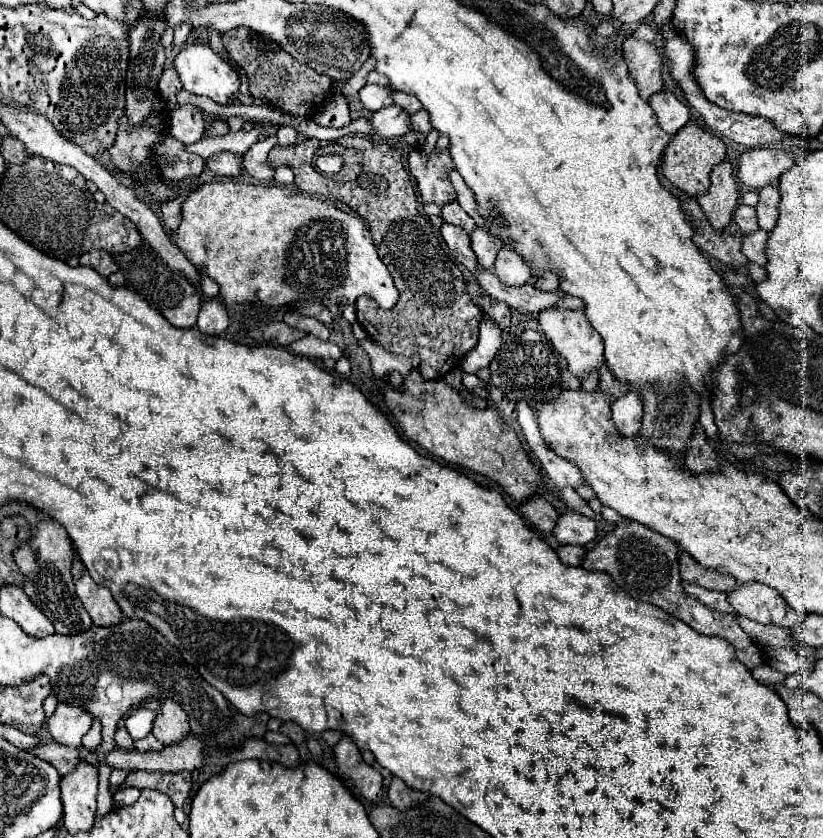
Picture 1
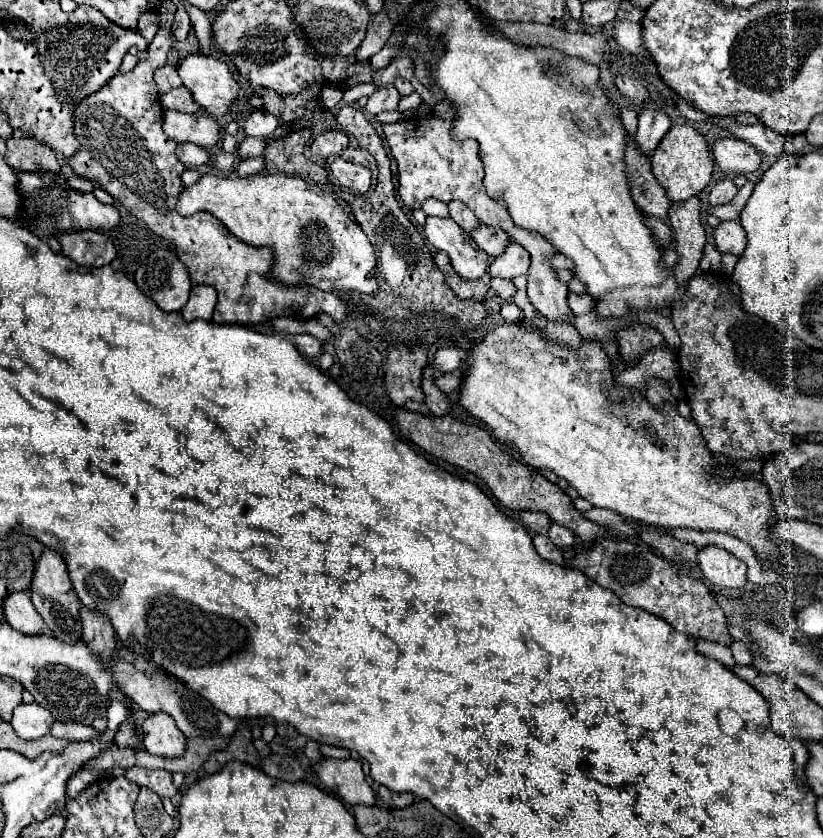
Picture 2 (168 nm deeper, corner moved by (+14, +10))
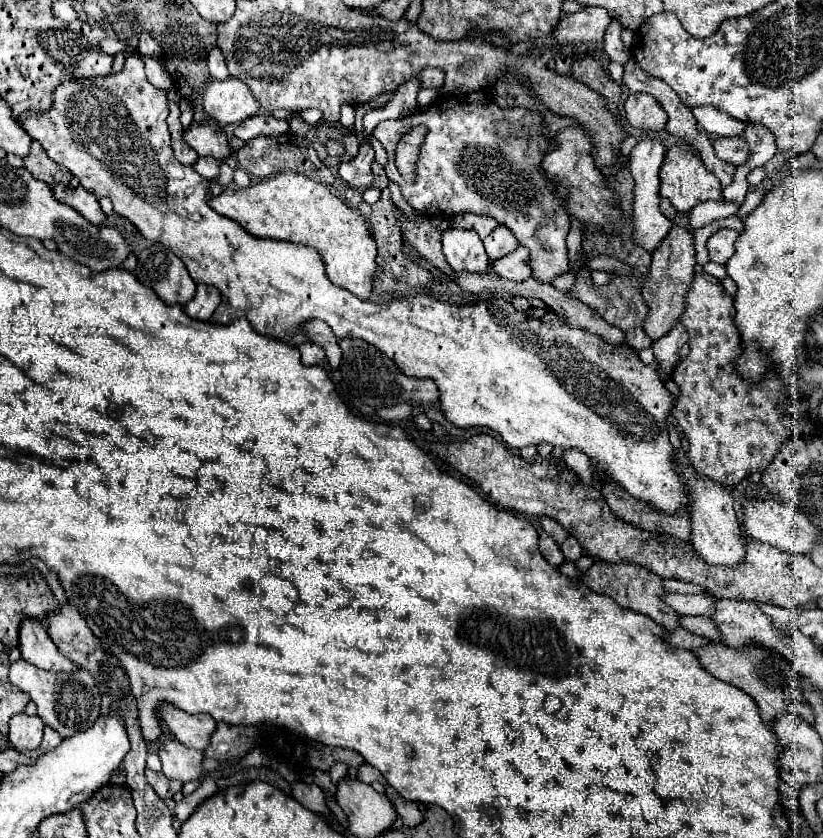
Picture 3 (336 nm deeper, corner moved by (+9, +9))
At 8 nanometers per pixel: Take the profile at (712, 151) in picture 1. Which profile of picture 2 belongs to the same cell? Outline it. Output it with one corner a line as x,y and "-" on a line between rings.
676,124
668,130
668,134
662,138
658,148
650,156
650,162
652,162
652,172
656,180
666,188
668,198
672,202
686,200
702,192
704,186
710,182
712,170
714,170
714,160
710,158
710,148
706,144
706,138
686,124

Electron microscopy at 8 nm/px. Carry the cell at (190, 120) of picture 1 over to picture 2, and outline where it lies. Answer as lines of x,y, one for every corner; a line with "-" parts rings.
164,110
164,132
176,142
194,142
202,148
216,144
220,124
204,114
186,114
178,110

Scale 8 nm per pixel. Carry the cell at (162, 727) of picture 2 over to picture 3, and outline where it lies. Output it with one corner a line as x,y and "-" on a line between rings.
173,739
159,741
157,755
163,761
163,775
169,779
187,783
187,781
197,781
205,773
203,765
201,765
203,751
187,749
179,741
173,741

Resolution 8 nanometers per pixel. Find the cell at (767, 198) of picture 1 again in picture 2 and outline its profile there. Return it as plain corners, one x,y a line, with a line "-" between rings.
748,180
748,182
738,190
738,194
734,196
732,202
728,202
726,206
714,206
714,208
710,208
708,212
714,214
714,216
718,216
720,220
740,220
740,210
744,210
744,204
746,204
746,200
750,198
752,190
754,190
754,182

